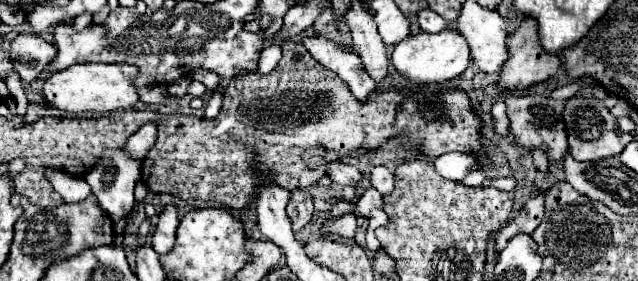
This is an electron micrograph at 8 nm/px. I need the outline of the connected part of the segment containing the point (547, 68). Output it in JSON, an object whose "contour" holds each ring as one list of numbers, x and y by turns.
{"contour":[[524,19,522,25,508,37,508,61,504,63,500,77,498,77,498,87,502,91,522,91,528,89,530,85,536,85,540,81,550,79,552,75,556,75,558,67,562,65,558,55,550,55,540,47,538,35,536,35,536,21,534,19]]}

